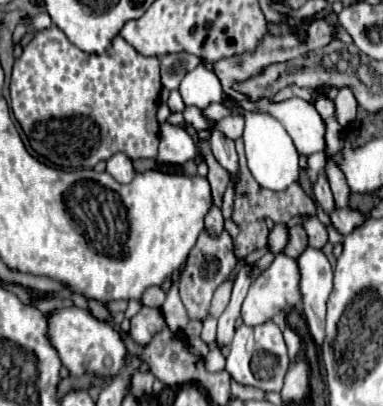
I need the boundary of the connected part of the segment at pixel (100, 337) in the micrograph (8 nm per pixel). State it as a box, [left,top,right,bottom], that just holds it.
[49,307,127,379]

